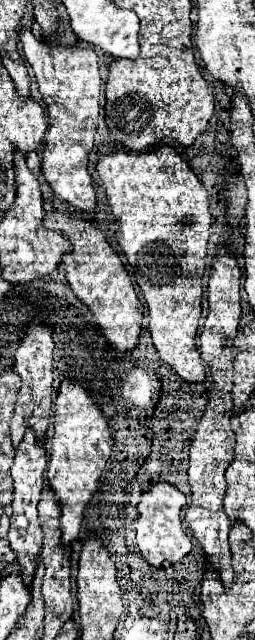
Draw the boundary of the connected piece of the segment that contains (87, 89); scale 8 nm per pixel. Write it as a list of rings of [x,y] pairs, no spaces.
[[[24,28],[20,30],[20,42],[25,59],[36,74],[36,82],[40,86],[40,94],[48,114],[48,132],[42,152],[42,174],[52,186],[56,198],[68,202],[78,210],[92,210],[96,206],[96,192],[88,174],[88,152],[94,146],[102,96],[98,56],[92,48],[46,44]]]

